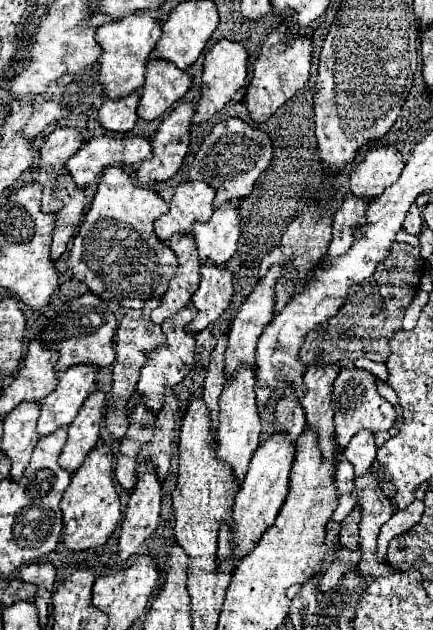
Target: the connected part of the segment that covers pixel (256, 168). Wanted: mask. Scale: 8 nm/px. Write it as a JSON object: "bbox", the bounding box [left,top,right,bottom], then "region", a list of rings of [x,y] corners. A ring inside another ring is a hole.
{"bbox":[190,118,272,208],"region":[[[228,118],[212,128],[212,132],[202,142],[194,162],[190,164],[190,180],[202,180],[216,190],[214,208],[224,204],[226,200],[246,198],[252,194],[258,176],[272,162],[272,142],[270,136],[258,128],[248,126],[240,118]]]}

